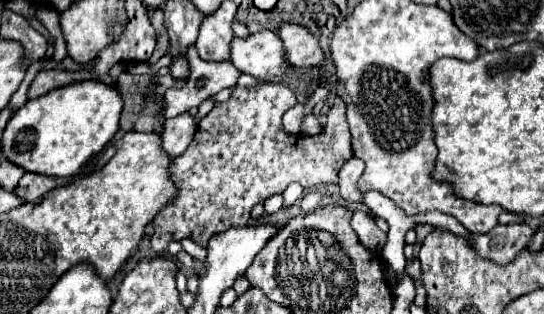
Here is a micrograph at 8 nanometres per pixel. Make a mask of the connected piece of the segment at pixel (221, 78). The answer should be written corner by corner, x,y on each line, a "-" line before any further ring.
189,48
191,76
183,88
171,88
163,96
163,116
175,118
191,108
197,108
203,100
217,94
223,88
237,84
239,70
231,62
205,62
199,58
195,48

